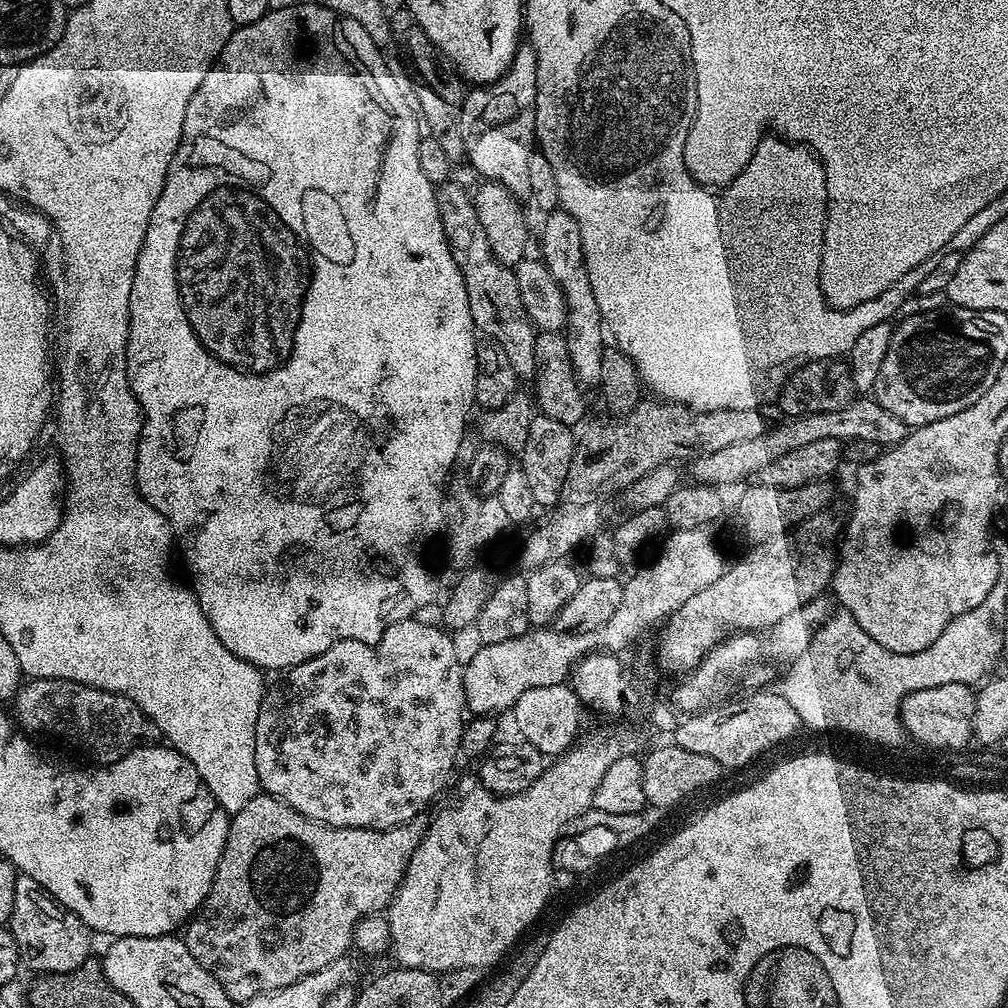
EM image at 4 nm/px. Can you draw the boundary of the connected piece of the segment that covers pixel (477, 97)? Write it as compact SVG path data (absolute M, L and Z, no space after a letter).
M521 46L516 49L508 72L495 84L476 86L465 95L463 104L458 109L462 140L467 163L472 163L474 171L484 180L492 180L500 184L514 197L530 197L530 158L534 151L536 140L536 79L538 78L538 62L536 52L531 46Z

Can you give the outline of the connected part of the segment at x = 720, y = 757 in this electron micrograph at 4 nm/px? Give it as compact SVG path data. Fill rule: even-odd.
M779 691L756 692L745 700L740 700L736 708L720 708L717 712L705 710L688 714L677 723L674 743L679 748L690 750L694 754L706 754L719 762L721 769L740 768L751 762L755 756L763 754L767 748L788 740L801 727L794 706L786 702Z

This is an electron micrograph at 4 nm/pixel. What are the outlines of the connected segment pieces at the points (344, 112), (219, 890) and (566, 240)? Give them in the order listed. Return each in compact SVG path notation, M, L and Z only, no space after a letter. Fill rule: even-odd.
M308 2L308 4L288 4L288 5L286 5L286 6L285 6L285 8L276 8L276 7L273 7L273 8L272 8L272 9L271 9L271 10L270 10L270 11L269 11L269 12L267 12L267 14L265 14L265 15L264 15L264 16L263 16L263 17L262 17L262 18L258 18L258 22L250 22L250 23L249 23L249 24L242 24L242 25L239 25L239 27L237 27L237 28L236 28L236 29L235 29L235 31L233 31L233 34L232 34L232 37L231 37L231 38L229 38L229 39L228 39L228 41L227 41L227 42L226 42L226 46L225 46L225 47L224 47L224 49L222 49L222 51L221 51L221 52L220 52L220 55L219 55L219 56L217 56L217 57L216 57L216 59L215 59L215 61L214 61L214 63L213 63L213 64L212 64L212 65L211 65L211 67L209 67L209 68L208 68L208 69L207 69L207 71L205 71L205 74L204 74L204 77L203 77L203 78L202 78L202 82L201 82L201 83L200 83L200 85L199 85L199 86L198 86L198 90L197 90L197 91L196 91L196 93L195 93L195 94L194 94L194 98L190 98L190 106L188 106L188 107L187 107L187 108L186 108L186 122L185 122L185 123L184 123L184 129L183 129L183 130L182 130L182 138L181 138L181 139L180 139L180 145L179 145L179 146L178 146L178 150L177 150L177 151L176 151L176 153L175 153L175 154L174 154L174 158L173 158L173 159L172 159L172 161L171 161L171 162L170 162L170 170L169 170L169 171L168 171L168 173L167 173L167 174L166 174L166 182L165 182L165 183L164 183L164 185L163 185L163 186L162 186L162 194L158 194L158 202L154 202L154 214L150 214L150 222L149 222L149 223L148 223L148 225L147 225L147 226L146 226L146 238L145 238L145 239L144 239L144 241L143 241L143 242L142 242L142 250L141 250L141 251L140 251L140 253L139 253L139 254L138 254L138 262L137 262L137 263L136 263L136 269L135 269L135 270L134 270L134 286L130 286L130 322L129 322L129 323L128 323L128 386L129 386L129 388L131 388L131 390L132 390L132 392L133 392L133 393L134 393L134 395L135 395L135 396L136 396L136 401L137 401L137 402L139 402L139 403L140 403L140 411L141 411L141 413L142 413L142 423L141 423L141 425L140 425L140 441L139 441L139 442L138 442L138 446L137 446L137 447L136 447L136 487L137 487L137 488L139 488L139 489L140 489L140 494L141 494L141 496L143 496L143 498L144 498L144 500L145 500L145 501L146 501L146 502L150 502L150 506L154 506L154 510L158 510L158 511L159 511L159 512L161 512L161 514L163 514L163 516L165 516L165 517L166 517L166 519L168 519L168 520L169 520L169 521L170 521L170 523L172 523L172 526L173 526L173 529L175 529L175 531L176 531L176 532L177 532L177 533L180 533L180 532L196 532L196 552L188 552L188 553L186 553L186 554L185 554L185 556L184 556L184 560L185 560L185 562L186 562L186 563L188 563L188 568L189 568L189 570L190 570L190 571L192 571L192 572L193 572L193 576L192 576L192 580L193 580L193 581L192 581L192 580L191 580L191 583L192 583L192 584L193 584L193 585L194 585L194 591L195 591L195 593L196 593L196 596L197 596L197 597L198 597L198 599L200 599L200 605L201 605L201 606L202 606L202 610L203 610L203 611L204 611L204 613L205 613L205 614L206 614L206 618L207 618L207 619L208 619L208 621L209 621L209 622L210 622L210 626L211 626L211 627L212 627L212 629L213 629L213 630L214 630L214 634L218 634L218 638L219 638L219 639L220 639L220 641L221 641L221 642L222 642L222 646L226 646L226 650L230 650L230 654L234 654L234 655L235 655L235 656L237 656L237 657L238 657L238 658L242 658L242 659L243 659L243 660L244 660L244 661L246 661L246 662L247 662L247 664L252 664L252 665L254 665L254 666L255 666L255 667L256 667L256 668L259 668L259 669L261 669L261 670L269 670L269 669L268 669L268 668L281 668L281 670L287 670L287 669L290 669L290 668L293 668L293 666L295 666L295 665L296 665L296 664L301 664L301 663L302 663L302 662L306 662L306 661L307 661L307 660L309 660L309 659L310 659L310 658L314 658L314 657L315 657L315 656L317 656L317 655L318 655L318 654L322 654L322 653L323 653L323 652L325 652L325 651L326 651L326 650L330 650L330 646L334 646L334 642L338 642L338 641L339 641L339 640L357 640L357 641L358 641L358 642L366 642L366 643L367 643L367 644L375 644L375 643L376 643L376 641L377 641L377 640L380 640L380 639L381 639L381 638L382 638L382 634L383 634L383 633L384 633L384 632L385 632L385 630L387 630L387 628L389 628L389 626L391 626L391 625L392 625L392 624L397 624L397 622L398 622L398 621L399 621L399 620L407 620L407 619L409 619L409 617L411 617L411 616L412 616L412 615L413 615L413 614L416 614L416 613L419 613L419 612L416 612L416 611L418 611L418 610L419 610L419 608L424 608L424 607L426 607L426 606L427 606L427 604L428 604L428 603L430 603L430 602L431 602L431 600L432 600L432 599L434 599L434 598L435 598L435 596L436 596L436 576L435 576L435 574L434 574L434 573L432 573L432 572L431 572L431 570L430 570L430 569L428 569L428 556L427 556L427 552L428 552L428 543L430 543L430 542L431 542L431 540L432 540L432 539L434 539L434 538L435 538L435 536L436 536L436 539L437 539L437 536L438 536L438 533L439 533L439 532L440 532L440 531L441 531L441 528L442 528L442 525L443 525L443 522L444 522L444 493L445 493L445 491L446 491L446 485L447 485L447 484L448 484L448 483L449 483L449 480L450 480L450 475L449 475L449 476L448 476L448 471L450 471L450 470L451 470L451 468L452 468L452 463L454 463L454 462L455 462L455 460L456 460L456 455L458 455L458 454L459 454L459 452L460 452L460 443L462 443L462 442L463 442L463 440L464 440L464 427L466 427L466 426L467 426L467 424L468 424L468 411L470 411L470 410L471 410L471 408L474 408L474 405L475 405L475 404L476 404L476 350L477 350L477 347L478 347L478 333L477 333L477 330L476 330L476 323L475 323L475 322L474 322L474 321L472 321L472 315L471 315L471 314L470 314L470 302L469 302L469 301L468 301L468 295L467 295L467 294L466 294L466 286L465 286L465 285L464 285L464 279L463 279L463 278L462 278L462 270L461 270L461 269L460 269L460 267L459 267L459 266L458 266L458 262L454 262L454 258L453 258L453 257L452 257L452 255L451 255L451 254L450 254L450 246L449 246L449 245L448 245L448 239L447 239L447 238L446 238L446 234L445 234L445 233L444 233L444 227L443 227L443 226L442 226L442 218L441 218L441 217L440 217L440 204L439 204L439 203L438 203L438 202L437 202L437 201L436 201L436 188L435 188L435 187L434 187L434 186L433 186L433 185L432 185L432 183L431 183L431 182L430 182L430 178L426 178L426 174L422 174L422 165L420 165L420 164L419 164L419 163L418 163L418 146L419 146L419 145L420 145L420 142L421 142L421 139L422 139L422 124L421 124L421 121L420 121L420 120L419 120L419 119L418 119L418 116L417 116L417 113L416 113L416 112L415 112L415 111L414 111L414 108L413 108L413 105L412 105L412 104L411 104L411 103L410 103L410 100L409 100L409 97L408 97L408 96L407 96L407 95L406 95L406 92L405 92L405 89L404 89L404 92L403 92L403 90L402 90L402 89L400 89L400 84L399 84L399 82L398 82L398 81L396 81L396 76L395 76L395 74L394 74L394 73L392 73L392 72L391 72L391 70L390 70L390 69L388 69L388 64L387 64L387 62L386 62L386 61L384 61L384 56L383 56L383 54L382 54L382 53L380 53L380 52L383 52L383 51L381 51L381 49L380 49L380 48L379 48L379 47L378 47L378 45L377 45L377 44L376 44L376 43L375 43L375 42L374 42L374 41L372 41L372 39L371 39L371 38L370 38L370 34L366 34L366 30L365 30L365 29L364 29L364 28L363 28L363 26L361 26L361 24L359 24L359 23L358 23L358 22L354 22L354 21L353 21L353 20L351 20L351 19L350 19L350 17L349 17L349 16L341 16L341 15L340 15L340 13L338 13L338 12L331 12L331 11L330 11L330 10L329 10L329 9L328 9L328 8L323 8L323 7L322 7L322 6L318 6L318 5L317 5L317 4L315 4L315 3L314 3L314 2Z
M257 794L253 800L246 802L242 810L238 810L231 817L227 825L228 832L224 836L224 853L220 855L216 877L212 883L210 894L204 900L204 905L195 917L186 925L186 943L190 954L198 958L198 962L208 973L226 990L226 994L233 1002L243 1002L254 998L263 992L278 990L282 986L290 986L310 974L323 968L331 968L337 963L339 956L347 954L353 947L355 926L366 915L383 913L396 897L396 889L404 879L404 869L408 867L408 857L414 848L408 845L408 836L403 827L381 830L378 828L335 828L329 824L319 824L317 820L306 818L298 810L294 810L286 802L276 796Z
M557 210L543 217L544 225L540 228L539 259L549 268L550 274L561 288L565 296L567 308L566 335L568 349L574 366L576 380L582 386L599 385L602 374L602 358L606 351L606 325L600 317L598 302L594 298L594 290L590 290L590 274L586 274L586 262L582 250L582 234L578 230L578 222L568 212Z

